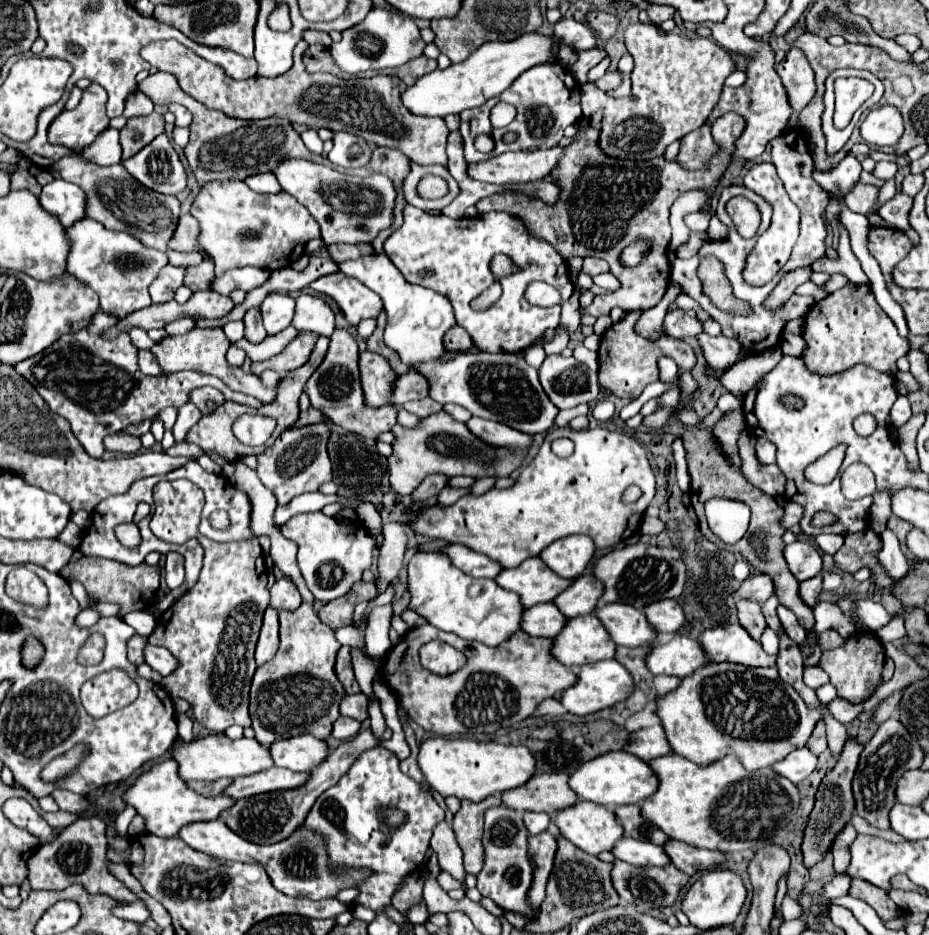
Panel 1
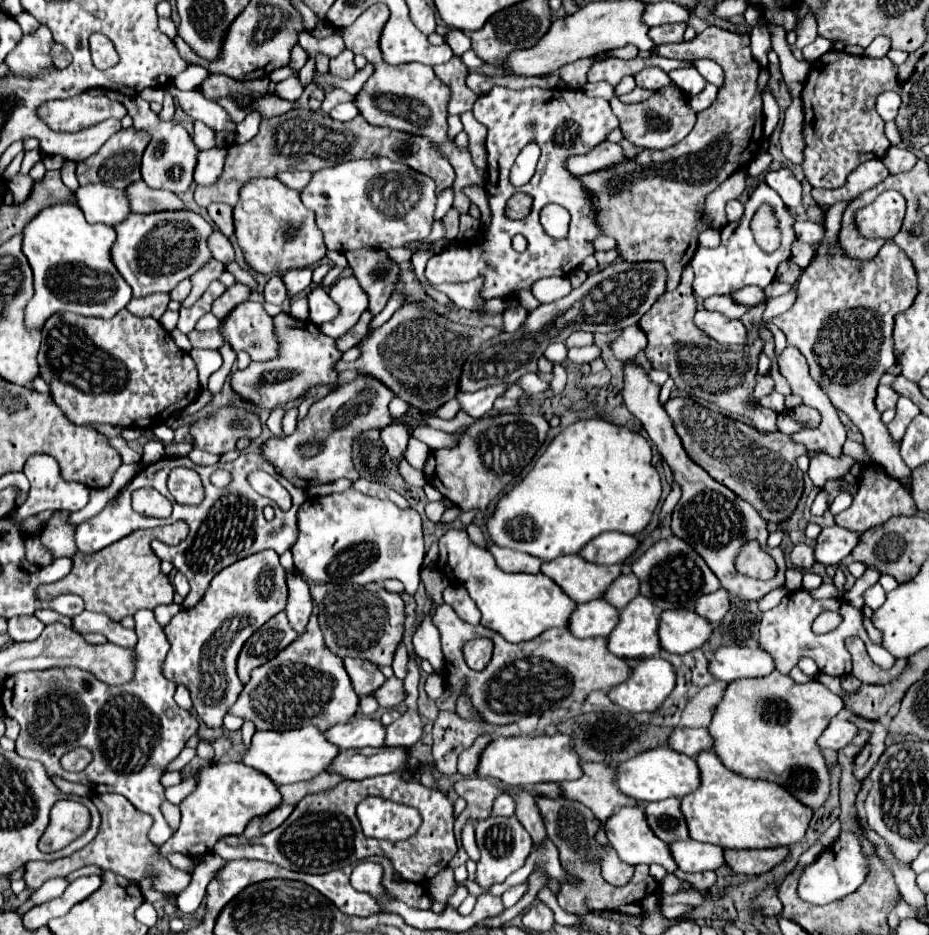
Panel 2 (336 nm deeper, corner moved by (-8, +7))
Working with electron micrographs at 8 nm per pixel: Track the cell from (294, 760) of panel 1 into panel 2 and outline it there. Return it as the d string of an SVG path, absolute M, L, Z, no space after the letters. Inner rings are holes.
M355 716L347 724L333 726L325 732L329 742L339 746L341 750L347 748L365 748L365 746L383 746L385 742L385 726L381 720L365 718L365 716Z

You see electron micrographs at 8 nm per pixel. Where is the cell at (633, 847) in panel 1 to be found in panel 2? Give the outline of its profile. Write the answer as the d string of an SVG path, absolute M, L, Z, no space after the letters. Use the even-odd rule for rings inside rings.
M691 838L671 844L671 854L683 872L705 872L727 866L723 850L721 846L703 844Z

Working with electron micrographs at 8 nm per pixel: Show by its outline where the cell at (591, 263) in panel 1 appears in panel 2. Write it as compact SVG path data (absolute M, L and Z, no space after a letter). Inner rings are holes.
M607 250L607 252L595 252L593 256L597 258L597 264L599 264L597 268L601 270L601 268L605 268L605 266L613 264L613 262L617 260L617 256L619 256L619 254L617 254L617 250Z

